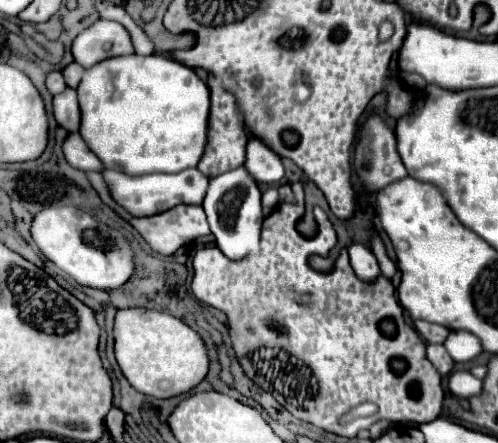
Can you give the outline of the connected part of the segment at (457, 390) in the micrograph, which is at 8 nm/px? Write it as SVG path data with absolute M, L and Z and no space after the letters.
M452 372L450 378L448 378L448 388L454 396L468 398L468 396L480 394L482 380L474 378L470 372Z

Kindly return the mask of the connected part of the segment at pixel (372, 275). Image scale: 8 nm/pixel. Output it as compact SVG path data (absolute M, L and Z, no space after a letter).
M354 244L348 248L348 252L350 252L350 264L360 280L374 282L380 276L378 262L368 248L364 248L362 244Z

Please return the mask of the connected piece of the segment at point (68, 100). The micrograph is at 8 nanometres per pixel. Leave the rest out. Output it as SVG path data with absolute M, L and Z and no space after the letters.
M66 88L58 96L52 98L52 112L56 122L66 128L68 132L78 132L80 124L80 110L78 110L78 100L76 100L76 90Z

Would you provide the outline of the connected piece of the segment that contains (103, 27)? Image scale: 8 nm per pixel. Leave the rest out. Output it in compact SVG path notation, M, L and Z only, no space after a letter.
M96 20L72 42L72 56L84 68L90 68L108 56L124 56L132 52L134 48L128 32L112 20Z

